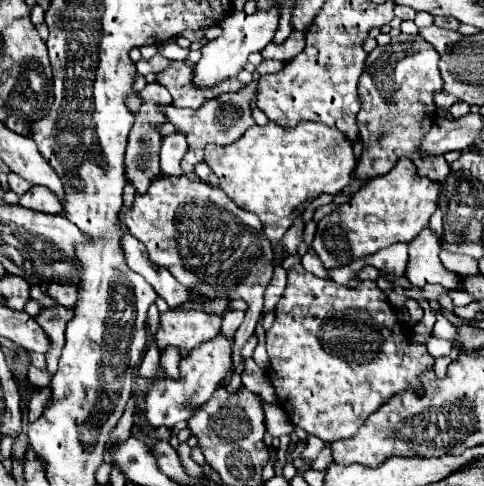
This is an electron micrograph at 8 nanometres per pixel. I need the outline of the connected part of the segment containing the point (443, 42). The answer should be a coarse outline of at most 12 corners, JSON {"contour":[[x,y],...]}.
{"contour":[[438,26],[420,30],[420,36],[430,42],[438,54],[454,46],[462,38],[460,32]]}

